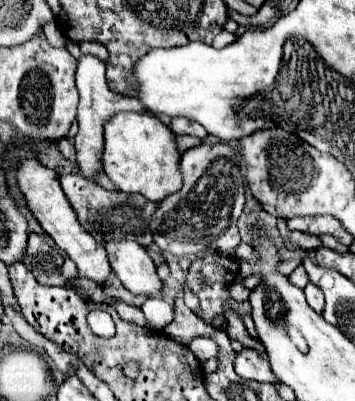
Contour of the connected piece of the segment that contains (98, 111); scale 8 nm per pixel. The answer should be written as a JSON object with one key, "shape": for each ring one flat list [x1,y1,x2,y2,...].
{"shape":[[86,54,86,56,80,56,78,60,78,70,76,70,76,88,78,88,78,94,80,94,80,102,78,102,78,134,74,138,74,146,76,146,76,158,78,158,78,164,80,164,80,172,82,176,94,180,94,174,98,170,102,170,102,164,100,164,100,154,102,154,102,134,104,134,104,122,120,112,120,110,136,110,136,112,142,112,144,108,138,104,136,98,130,98,130,96,122,96,122,94,116,94,108,88,106,84,106,76,104,76,104,62,92,54]]}

